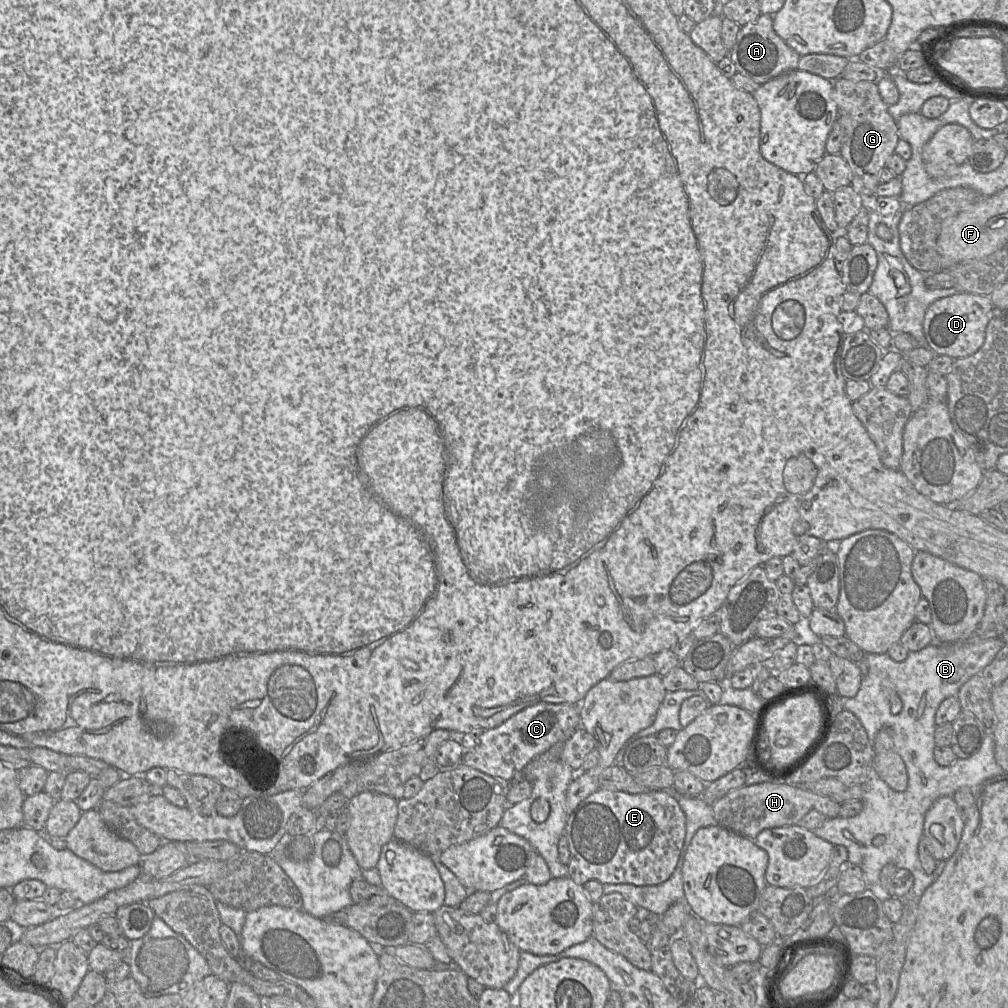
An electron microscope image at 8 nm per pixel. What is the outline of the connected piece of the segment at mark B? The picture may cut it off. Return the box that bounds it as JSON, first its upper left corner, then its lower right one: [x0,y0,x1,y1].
[812,634,1005,903]

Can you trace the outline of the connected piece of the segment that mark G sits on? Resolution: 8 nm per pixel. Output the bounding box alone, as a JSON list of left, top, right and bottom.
[833,77,900,201]

